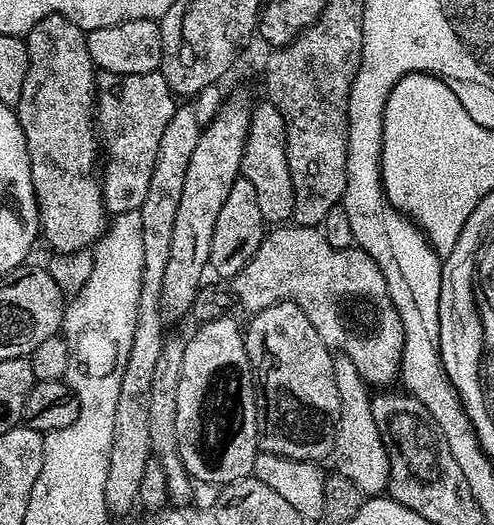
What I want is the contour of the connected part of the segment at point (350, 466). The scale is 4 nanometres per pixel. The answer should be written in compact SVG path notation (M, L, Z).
M340 354L334 355L334 376L336 377L336 393L340 393L340 413L338 414L338 432L334 434L334 459L333 470L337 474L348 477L356 489L362 491L363 496L378 497L386 491L386 483L390 479L390 466L388 465L388 455L384 449L384 441L380 437L380 429L376 429L376 421L372 417L372 405L370 404L372 395L368 390L368 384L364 377L360 377L360 369L352 365L346 357Z

